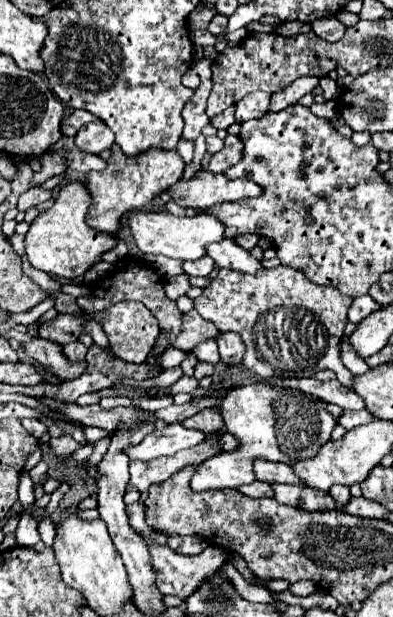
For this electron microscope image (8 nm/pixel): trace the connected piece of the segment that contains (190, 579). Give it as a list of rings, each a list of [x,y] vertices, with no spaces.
[[[141,535],[141,537],[145,539],[145,543],[149,543],[149,555],[153,555],[153,571],[157,571],[157,587],[161,587],[163,595],[177,595],[181,599],[187,599],[201,583],[209,581],[215,575],[217,567],[221,567],[229,557],[229,551],[225,551],[223,547],[215,547],[215,545],[205,547],[195,557],[185,557],[185,555],[173,553],[167,545],[155,543],[147,535]]]

